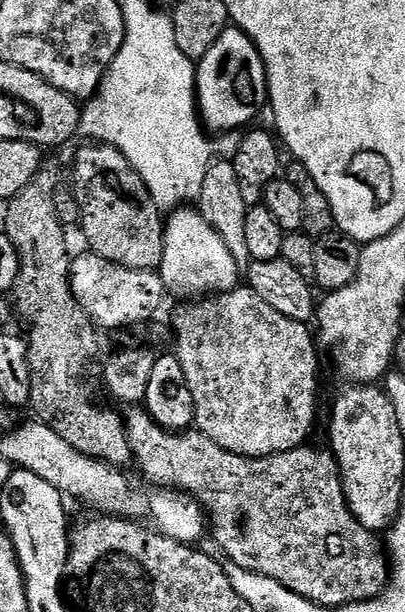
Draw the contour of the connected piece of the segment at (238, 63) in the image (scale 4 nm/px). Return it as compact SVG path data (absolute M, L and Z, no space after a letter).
M227 26L224 34L216 38L216 46L212 46L212 50L197 61L196 90L200 119L211 133L225 134L254 124L252 122L257 118L258 111L267 107L268 89L266 67L248 34L236 26Z

